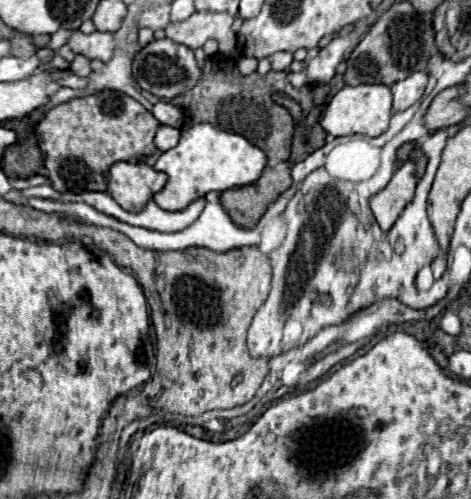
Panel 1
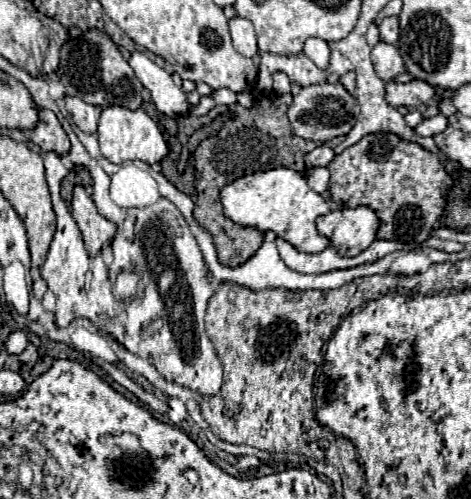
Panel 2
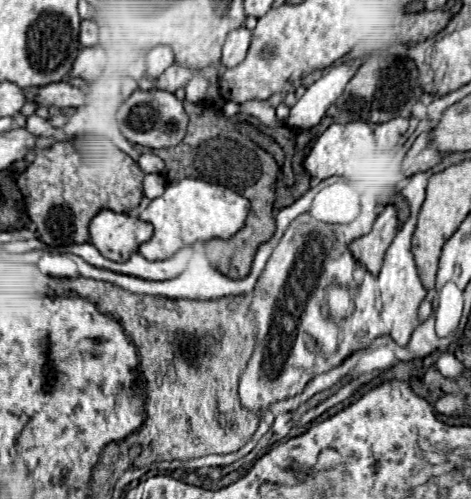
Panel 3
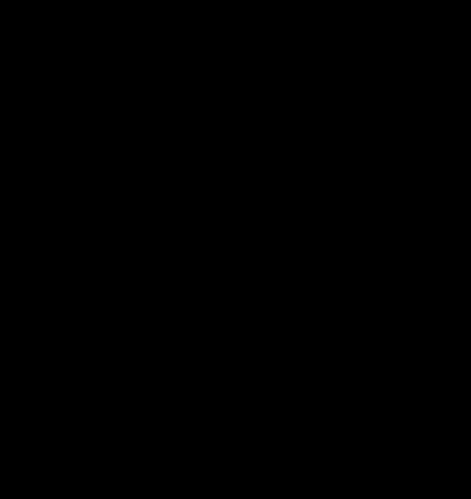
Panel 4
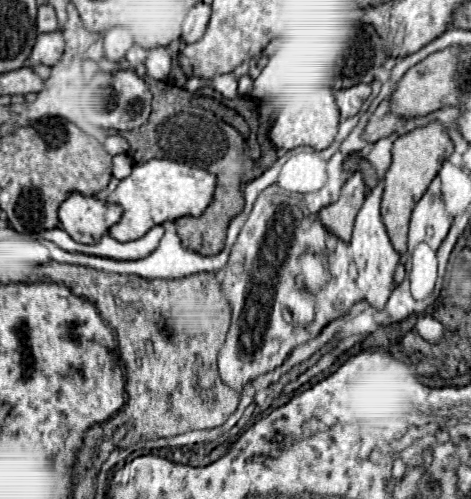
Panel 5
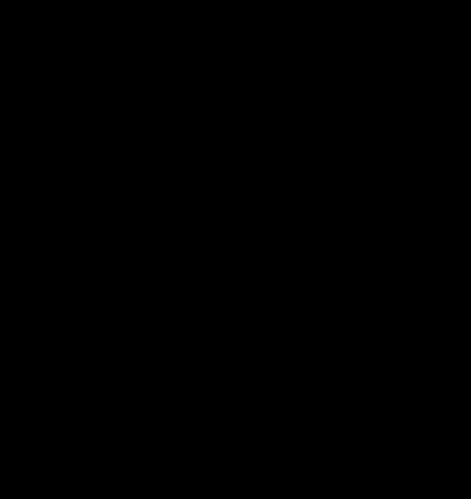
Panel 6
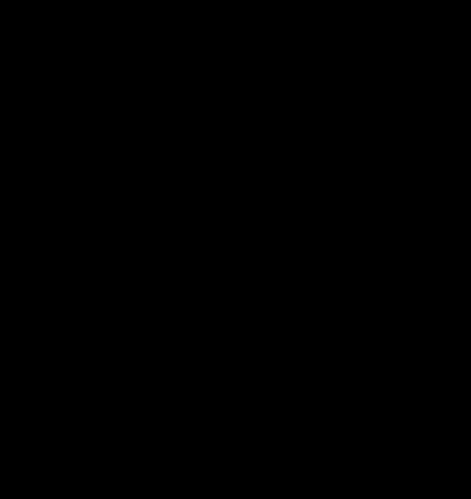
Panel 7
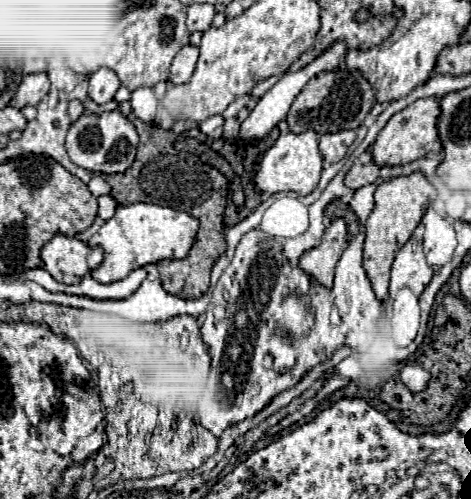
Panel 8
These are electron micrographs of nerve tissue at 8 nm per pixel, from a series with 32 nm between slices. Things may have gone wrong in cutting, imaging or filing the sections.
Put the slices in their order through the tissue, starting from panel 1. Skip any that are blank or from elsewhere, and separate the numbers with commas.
1, 2, 3, 5, 8

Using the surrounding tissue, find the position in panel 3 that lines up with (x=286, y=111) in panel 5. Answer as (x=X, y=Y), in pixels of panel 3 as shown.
(x=322, y=141)

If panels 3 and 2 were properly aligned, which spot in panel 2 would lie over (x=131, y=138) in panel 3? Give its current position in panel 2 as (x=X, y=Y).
(x=343, y=133)

